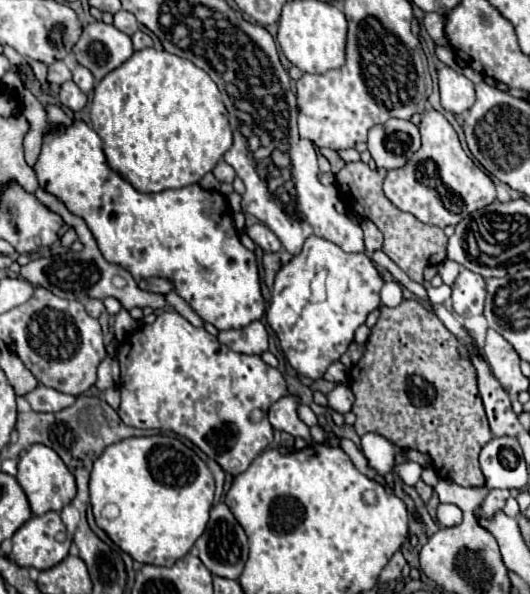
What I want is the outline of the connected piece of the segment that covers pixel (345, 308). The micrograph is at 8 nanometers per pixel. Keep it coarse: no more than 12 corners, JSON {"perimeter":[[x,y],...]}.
{"perimeter":[[320,236],[276,274],[266,320],[312,380],[380,306],[368,254]]}

